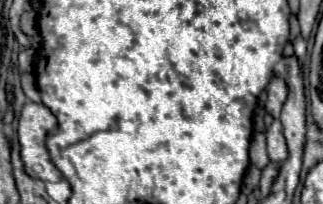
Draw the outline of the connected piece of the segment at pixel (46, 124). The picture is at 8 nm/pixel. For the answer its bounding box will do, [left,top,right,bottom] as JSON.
[19,103,63,181]

